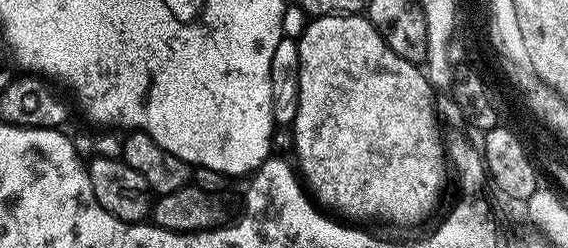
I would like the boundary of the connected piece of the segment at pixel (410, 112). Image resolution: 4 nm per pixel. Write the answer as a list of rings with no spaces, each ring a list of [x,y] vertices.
[[[368,16],[314,17],[308,23],[310,25],[302,31],[301,37],[296,38],[299,53],[298,111],[291,124],[293,148],[298,161],[296,164],[299,166],[300,174],[307,184],[308,190],[322,206],[327,205],[325,207],[328,210],[334,211],[333,209],[335,209],[347,217],[379,217],[383,221],[389,219],[399,225],[411,225],[415,221],[421,220],[436,205],[437,196],[440,195],[441,188],[445,185],[445,169],[447,170],[443,141],[440,133],[439,135],[437,133],[433,115],[435,90],[430,85],[428,76],[414,62],[395,55],[395,51],[391,51],[391,47],[387,47],[387,43],[379,35],[377,28],[370,23]]]

